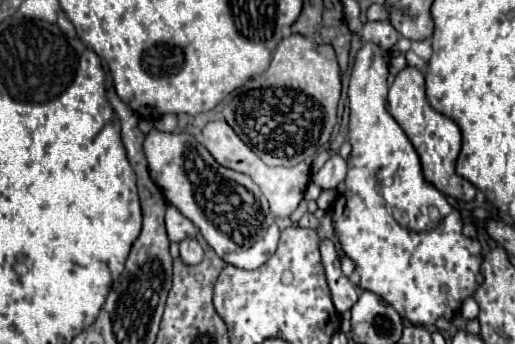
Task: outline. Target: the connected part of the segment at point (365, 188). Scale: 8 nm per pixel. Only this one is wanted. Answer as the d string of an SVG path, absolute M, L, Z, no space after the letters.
M364 44L356 54L348 84L348 140L352 144L352 152L348 156L348 176L344 180L344 190L330 210L332 226L342 252L356 264L362 290L378 294L384 302L394 306L402 318L416 326L434 324L438 318L446 316L452 320L454 314L462 308L462 302L482 284L482 246L478 240L470 240L462 234L460 214L446 202L442 192L424 180L420 158L414 146L398 122L388 114L388 60L388 52L376 44Z

